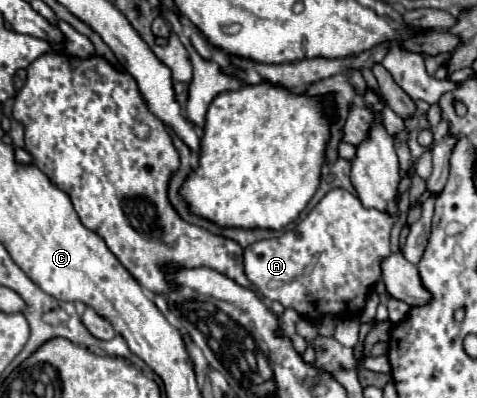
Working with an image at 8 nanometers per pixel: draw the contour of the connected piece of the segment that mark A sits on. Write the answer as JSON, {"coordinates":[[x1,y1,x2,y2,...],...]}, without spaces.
{"coordinates":[[343,188,331,190,291,232,283,232,277,238,249,244,245,248,245,274,265,298,277,300,285,308,293,308,303,318,315,320,315,312,317,316,335,314,339,318,357,318,365,308,367,296,381,278,381,262,391,254,389,234,395,222,395,216,365,208,361,200,351,192]]}

